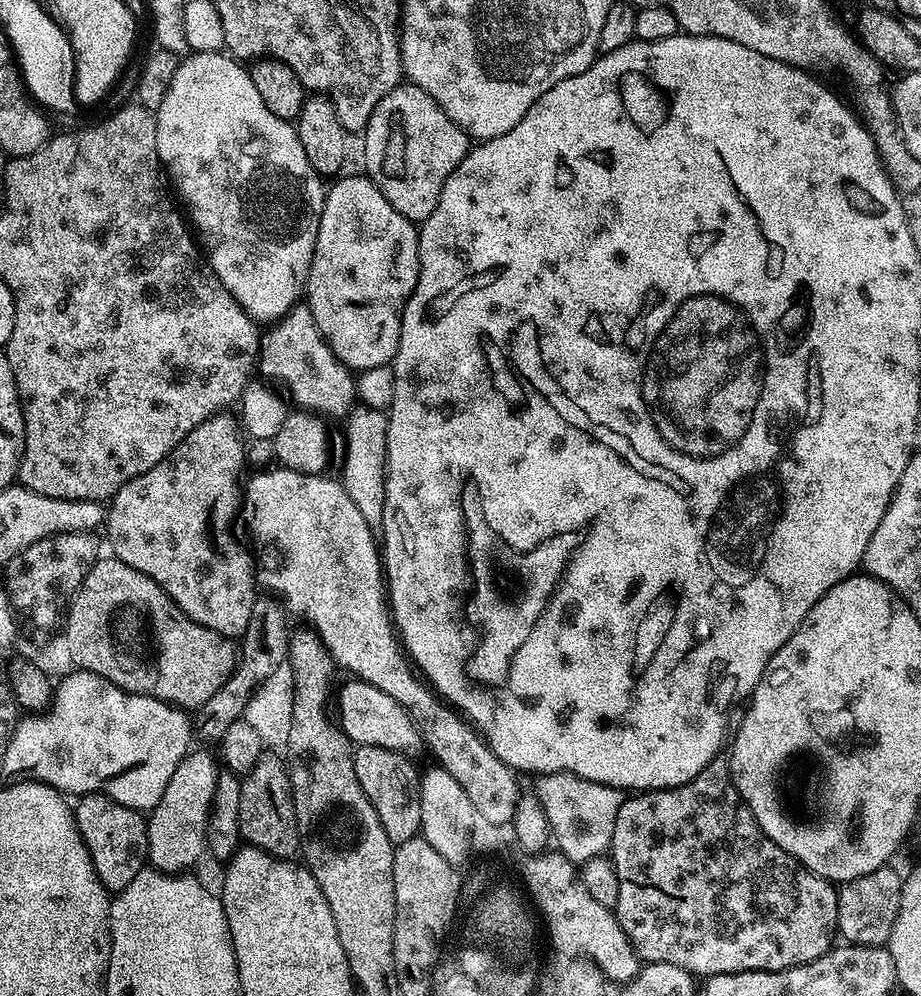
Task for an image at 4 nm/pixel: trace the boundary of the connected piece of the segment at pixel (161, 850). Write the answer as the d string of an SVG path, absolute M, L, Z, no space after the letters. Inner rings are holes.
M193 747L178 762L170 783L166 785L166 794L150 809L148 825L147 863L159 872L184 874L203 857L206 852L204 839L208 816L212 812L212 799L216 783L222 774L217 757L204 748Z

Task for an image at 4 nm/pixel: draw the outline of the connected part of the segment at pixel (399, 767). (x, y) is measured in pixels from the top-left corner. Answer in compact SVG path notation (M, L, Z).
M359 745L354 752L354 774L366 798L374 806L382 830L390 837L393 845L420 832L420 779L418 769L408 761L402 752L395 752L382 746Z

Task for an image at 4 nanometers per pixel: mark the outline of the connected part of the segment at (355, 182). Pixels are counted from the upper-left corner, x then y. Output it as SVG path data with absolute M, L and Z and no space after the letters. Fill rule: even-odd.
M359 175L339 177L332 182L334 183L333 186L331 183L325 193L322 218L319 220L318 240L315 242L314 258L306 285L306 303L310 314L314 314L314 322L318 326L318 330L323 334L325 342L330 346L330 350L335 356L346 367L353 370L363 370L383 364L391 365L392 361L396 359L396 351L400 341L400 319L404 317L404 304L411 298L420 273L420 238L417 225L402 214L398 214L398 210L394 210L394 206L390 206L390 202L386 202L384 192L367 175Z

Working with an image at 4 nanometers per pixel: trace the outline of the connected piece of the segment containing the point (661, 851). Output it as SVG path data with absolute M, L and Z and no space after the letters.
M717 754L690 782L677 788L658 788L629 795L621 804L614 821L614 834L610 847L610 861L618 878L618 900L614 907L616 920L628 936L641 961L650 964L669 964L691 972L693 977L707 978L731 972L777 972L799 964L810 964L822 958L833 947L832 935L837 935L837 889L833 881L816 876L799 864L782 846L778 846L758 826L754 814L732 784L732 771L728 756Z

